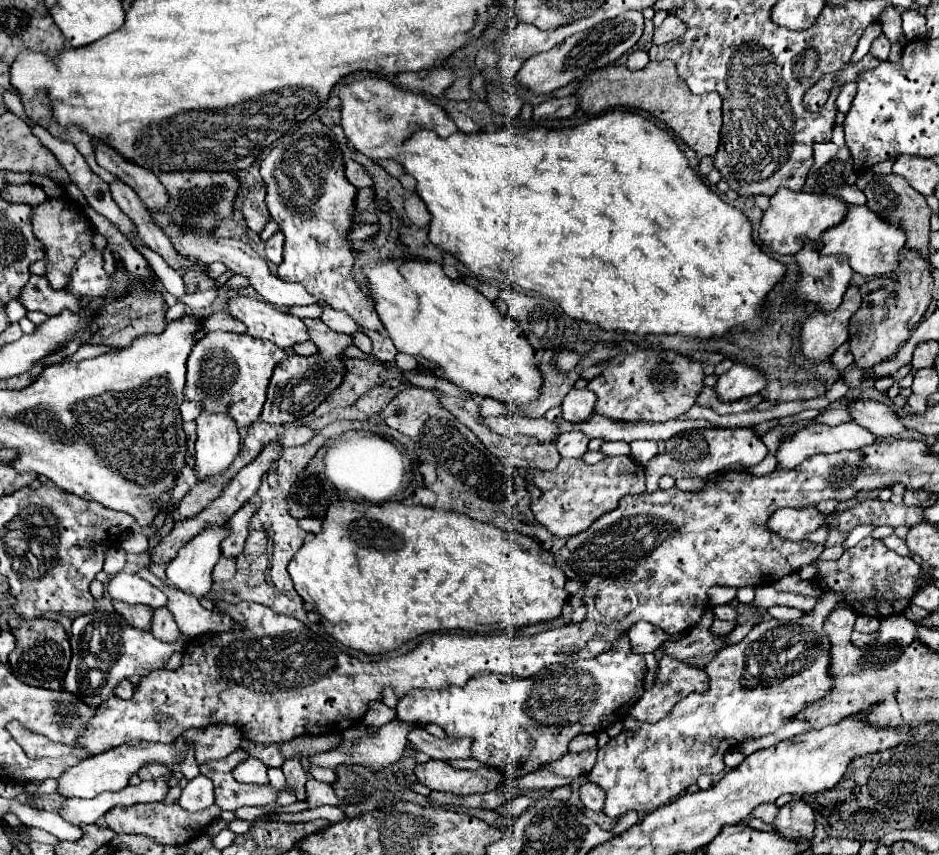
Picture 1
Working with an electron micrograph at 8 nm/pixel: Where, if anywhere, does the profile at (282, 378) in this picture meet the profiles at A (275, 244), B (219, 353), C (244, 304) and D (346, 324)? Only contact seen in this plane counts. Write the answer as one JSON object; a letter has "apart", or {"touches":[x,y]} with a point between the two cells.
{"A":"apart","B":{"touches":[268,385]},"C":{"touches":[306,328]},"D":{"touches":[334,330]}}

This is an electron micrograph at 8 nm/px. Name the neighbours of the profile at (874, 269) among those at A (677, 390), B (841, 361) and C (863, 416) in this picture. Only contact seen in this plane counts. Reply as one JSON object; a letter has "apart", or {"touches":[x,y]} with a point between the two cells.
{"A":"apart","B":"apart","C":"apart"}

